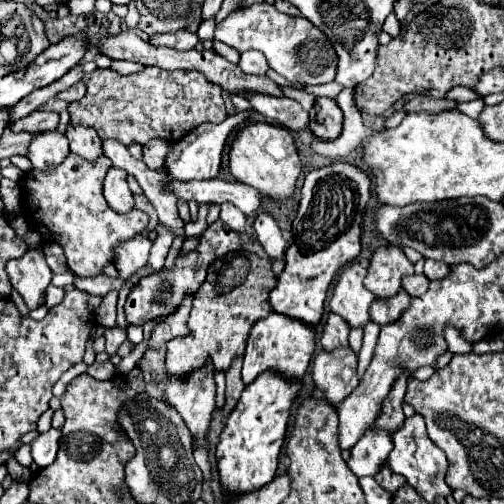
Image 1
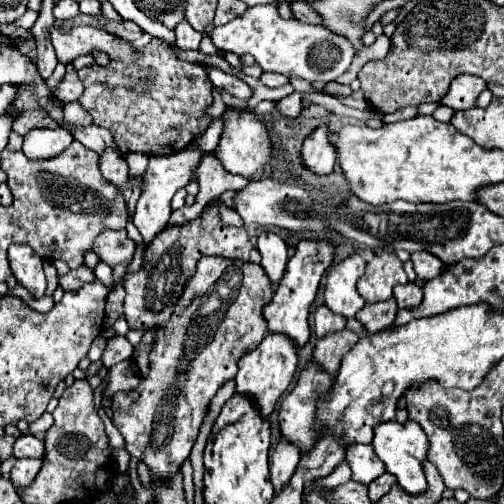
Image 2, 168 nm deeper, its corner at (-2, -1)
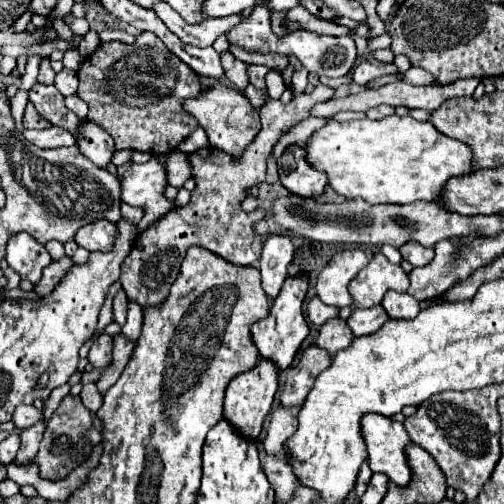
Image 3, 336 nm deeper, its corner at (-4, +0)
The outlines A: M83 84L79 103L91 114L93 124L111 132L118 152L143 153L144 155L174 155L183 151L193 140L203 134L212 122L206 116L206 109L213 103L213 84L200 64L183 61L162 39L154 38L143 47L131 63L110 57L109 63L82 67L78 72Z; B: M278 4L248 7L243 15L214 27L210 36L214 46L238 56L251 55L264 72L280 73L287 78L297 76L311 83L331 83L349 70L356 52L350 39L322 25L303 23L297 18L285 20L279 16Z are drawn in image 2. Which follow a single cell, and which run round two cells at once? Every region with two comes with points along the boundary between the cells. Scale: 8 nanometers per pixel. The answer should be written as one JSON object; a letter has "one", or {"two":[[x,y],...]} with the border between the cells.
{"A":"one","B":"one"}

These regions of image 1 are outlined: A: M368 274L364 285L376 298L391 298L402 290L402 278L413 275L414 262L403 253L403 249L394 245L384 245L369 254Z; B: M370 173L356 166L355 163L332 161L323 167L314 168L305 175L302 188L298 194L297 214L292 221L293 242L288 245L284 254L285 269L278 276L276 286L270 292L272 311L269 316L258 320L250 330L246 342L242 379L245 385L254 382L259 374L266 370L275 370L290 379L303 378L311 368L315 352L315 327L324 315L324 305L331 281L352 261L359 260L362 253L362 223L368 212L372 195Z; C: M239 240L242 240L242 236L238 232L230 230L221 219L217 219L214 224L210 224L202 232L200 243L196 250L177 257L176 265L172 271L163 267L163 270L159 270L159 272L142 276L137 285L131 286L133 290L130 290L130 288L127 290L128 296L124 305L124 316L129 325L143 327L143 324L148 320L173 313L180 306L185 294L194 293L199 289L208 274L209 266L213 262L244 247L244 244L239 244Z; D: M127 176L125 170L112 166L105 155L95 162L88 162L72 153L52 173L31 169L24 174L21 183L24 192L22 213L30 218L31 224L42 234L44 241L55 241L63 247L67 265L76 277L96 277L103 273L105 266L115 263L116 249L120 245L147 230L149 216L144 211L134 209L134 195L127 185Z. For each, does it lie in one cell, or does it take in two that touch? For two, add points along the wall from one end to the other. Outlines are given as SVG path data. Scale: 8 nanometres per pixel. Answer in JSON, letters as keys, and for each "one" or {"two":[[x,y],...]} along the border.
{"A":"one","B":{"two":[[272,311],[290,315],[313,325]]},"C":"one","D":{"two":[[112,166],[104,177],[102,185],[104,199],[117,212],[126,213],[134,209]]}}

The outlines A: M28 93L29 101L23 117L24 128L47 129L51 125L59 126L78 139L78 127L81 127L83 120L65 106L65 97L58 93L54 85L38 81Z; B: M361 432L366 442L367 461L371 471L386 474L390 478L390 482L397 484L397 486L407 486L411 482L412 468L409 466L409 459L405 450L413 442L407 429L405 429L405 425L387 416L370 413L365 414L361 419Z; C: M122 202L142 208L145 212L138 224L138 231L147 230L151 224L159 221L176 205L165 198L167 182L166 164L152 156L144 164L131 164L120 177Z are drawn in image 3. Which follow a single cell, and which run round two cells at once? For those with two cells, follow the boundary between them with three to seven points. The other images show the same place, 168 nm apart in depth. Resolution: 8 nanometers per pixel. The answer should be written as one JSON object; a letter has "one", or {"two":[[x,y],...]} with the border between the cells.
{"A":{"two":[[28,102],[30,101],[36,111],[52,124]]},"B":"one","C":"one"}

